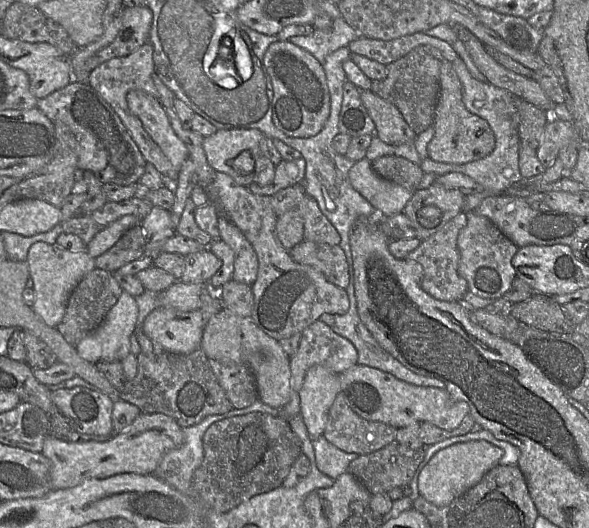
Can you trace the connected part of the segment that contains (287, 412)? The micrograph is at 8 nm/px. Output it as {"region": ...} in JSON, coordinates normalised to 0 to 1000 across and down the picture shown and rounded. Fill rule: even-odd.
{"region":[[[542,604],[516,623],[506,663],[499,674],[491,678],[491,684],[494,701],[494,754],[475,775],[475,788],[489,797],[492,792],[511,782],[508,742],[525,697],[535,691],[547,691],[560,703],[577,708],[608,689],[608,670],[603,655],[593,644],[569,631],[562,619]]]}

